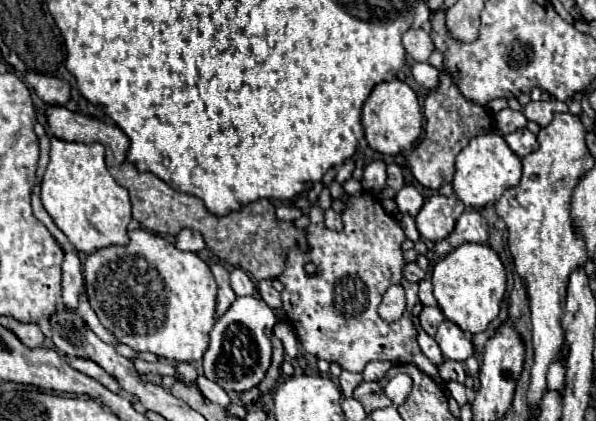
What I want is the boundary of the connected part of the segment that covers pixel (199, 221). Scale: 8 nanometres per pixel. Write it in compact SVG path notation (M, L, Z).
M46 106L44 118L46 118L46 124L48 124L48 132L52 136L60 138L60 140L84 142L84 144L98 142L98 144L102 144L106 148L106 164L108 164L110 174L114 176L114 180L120 186L124 186L130 192L132 216L140 222L142 228L146 228L146 230L150 230L154 234L176 236L184 228L194 228L204 236L208 248L218 258L222 258L230 266L246 270L256 280L278 278L278 274L282 274L282 270L284 270L286 252L290 248L298 246L298 244L304 244L302 230L294 228L292 222L280 222L276 218L276 214L274 214L274 204L270 200L266 200L266 198L250 202L250 204L242 206L240 210L234 210L234 212L230 212L226 216L208 214L208 210L204 208L202 200L196 198L196 196L188 194L188 198L178 200L176 190L172 190L158 176L154 176L150 172L142 174L132 164L128 164L126 152L128 152L130 140L118 126L104 124L102 120L70 112L64 106Z

